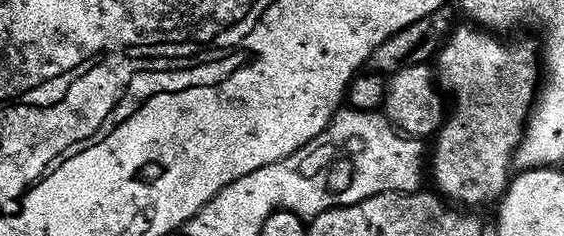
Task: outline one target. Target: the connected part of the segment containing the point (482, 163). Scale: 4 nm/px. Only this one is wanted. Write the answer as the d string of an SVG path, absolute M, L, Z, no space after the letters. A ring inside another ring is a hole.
M457 26L452 34L448 36L446 42L441 46L434 60L434 75L438 80L438 87L445 96L448 95L452 99L456 99L456 103L460 108L456 112L447 116L446 122L439 128L438 134L435 136L436 142L436 160L431 160L430 175L436 178L435 190L439 192L445 200L451 201L453 204L459 205L464 209L480 209L476 207L484 207L487 203L495 204L497 200L503 196L508 190L510 182L510 174L508 170L513 170L514 160L516 158L516 150L520 147L520 140L524 136L524 128L527 127L532 108L538 98L538 88L542 83L542 51L539 46L536 47L528 39L516 39L513 43L503 43L503 38L497 37L495 34L489 33L483 29L477 29L475 26L468 27Z

